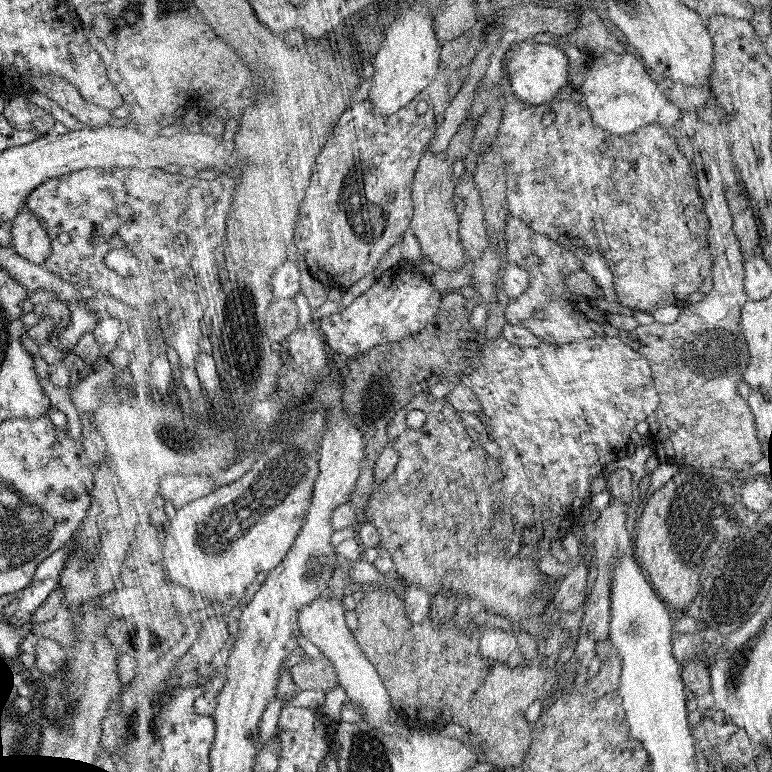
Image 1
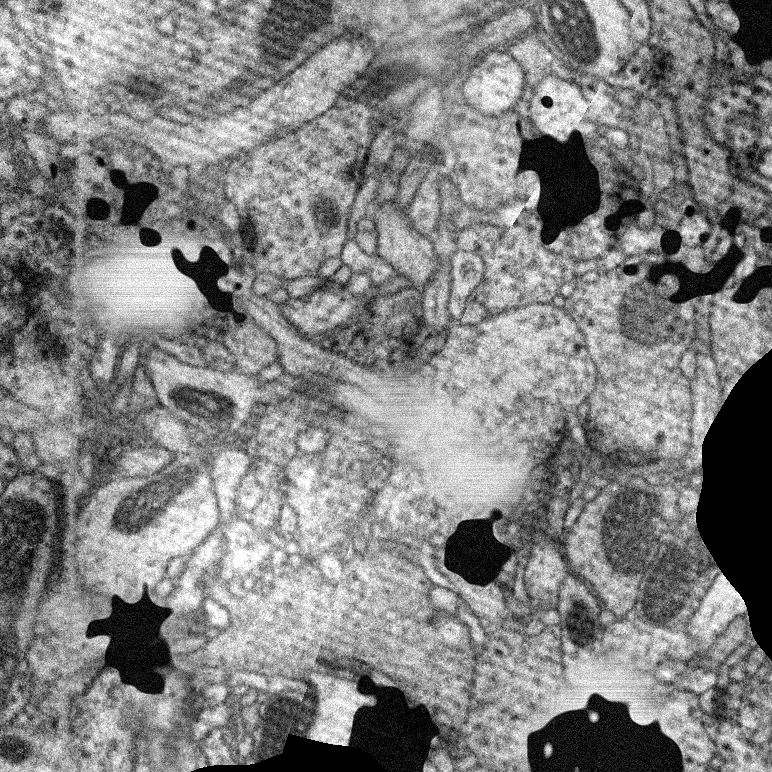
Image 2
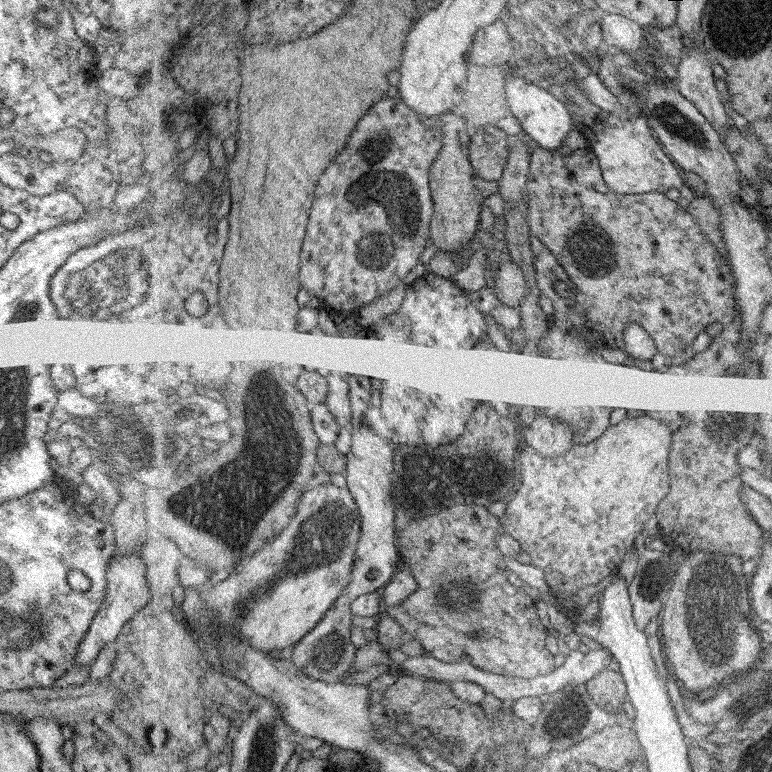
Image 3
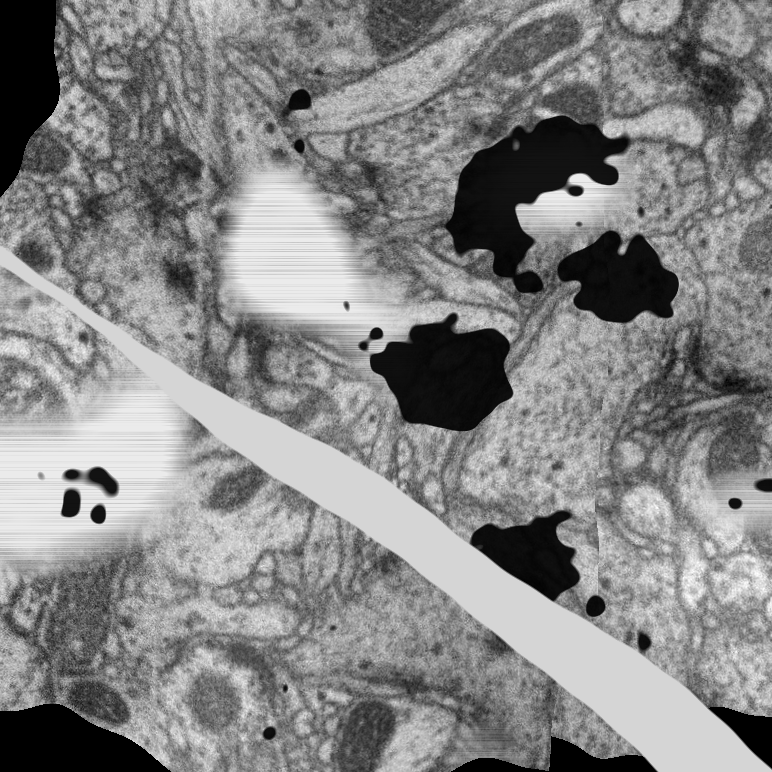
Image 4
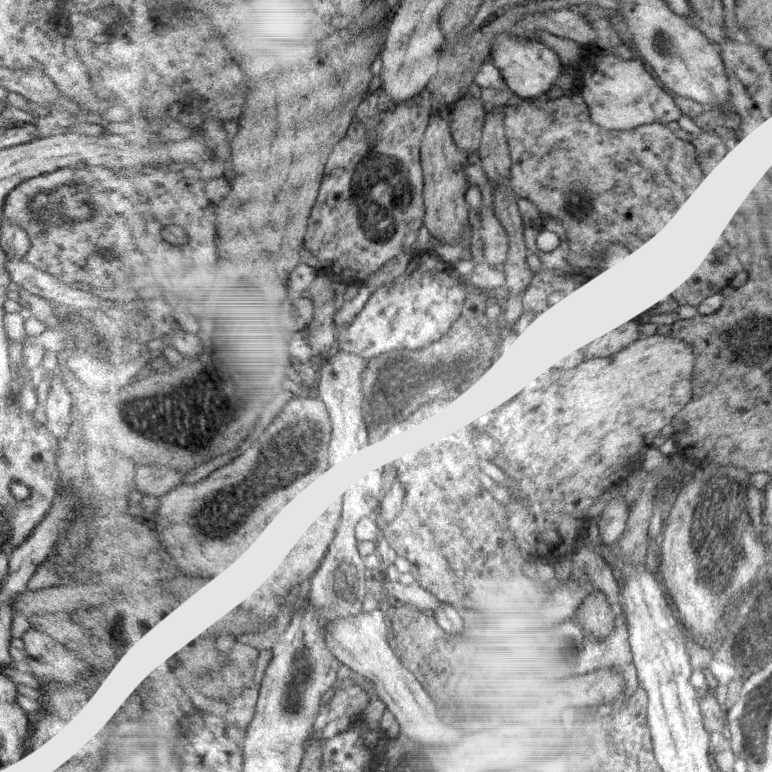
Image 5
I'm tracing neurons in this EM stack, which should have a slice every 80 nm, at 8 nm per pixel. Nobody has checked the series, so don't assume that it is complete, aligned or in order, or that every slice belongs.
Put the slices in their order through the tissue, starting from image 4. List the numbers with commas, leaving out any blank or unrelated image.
4, 2, 1, 5, 3

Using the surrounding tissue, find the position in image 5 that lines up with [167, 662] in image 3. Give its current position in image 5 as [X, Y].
[133, 564]

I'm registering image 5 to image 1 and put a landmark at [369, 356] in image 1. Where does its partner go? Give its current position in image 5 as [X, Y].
[377, 361]

